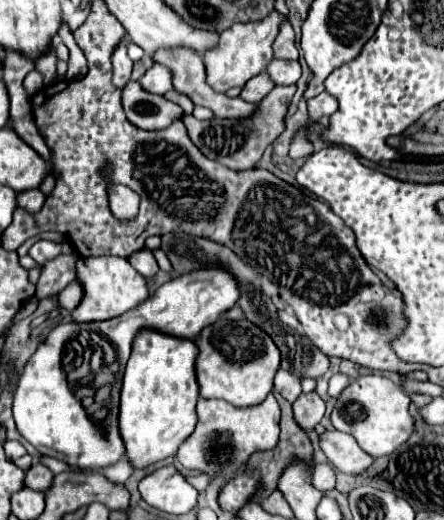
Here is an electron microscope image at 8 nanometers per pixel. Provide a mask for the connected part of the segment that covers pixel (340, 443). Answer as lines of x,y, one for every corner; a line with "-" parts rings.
327,431
321,435
321,449
335,469
353,477
365,473
373,465
373,457
357,445
355,437
341,431

